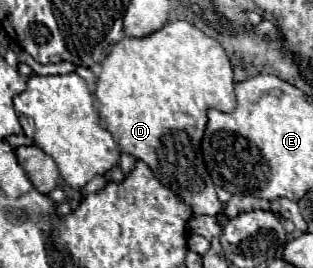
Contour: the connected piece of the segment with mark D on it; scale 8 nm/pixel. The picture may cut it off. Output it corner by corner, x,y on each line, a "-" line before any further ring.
169,22
145,38
123,38
103,60
95,96
99,100
99,118
103,126
125,154
145,162
155,178
171,188
195,214
217,216
223,210
213,180
209,178
203,160
197,158
207,124
207,110
217,108
221,112
233,112
237,106
233,94
233,68
217,40
205,36
189,22

